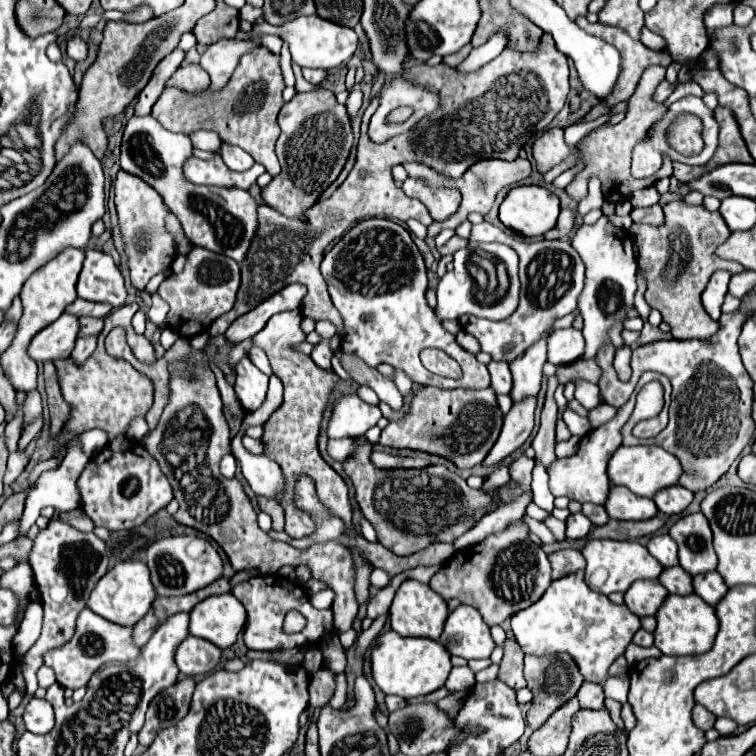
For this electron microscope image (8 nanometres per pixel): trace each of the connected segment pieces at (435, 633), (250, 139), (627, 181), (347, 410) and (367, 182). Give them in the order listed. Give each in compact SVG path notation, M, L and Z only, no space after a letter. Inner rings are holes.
M405 580L399 586L399 590L395 592L391 610L389 610L391 628L399 636L425 636L425 638L433 638L433 640L439 640L447 616L449 616L447 602L437 592L433 592L427 584L421 584L417 580Z
M261 46L241 58L241 64L221 92L213 94L209 90L203 90L199 94L187 94L177 88L165 88L155 102L155 118L163 128L181 134L191 134L201 128L213 132L217 130L223 142L241 146L255 158L255 162L263 164L271 176L277 176L281 172L281 166L275 156L275 142L279 136L277 114L283 106L283 90L285 82L279 66L279 56Z
M649 66L643 76L641 76L641 82L637 86L634 94L631 96L631 106L627 110L627 116L621 124L617 126L603 126L603 128L597 128L589 140L585 140L585 146L583 146L583 152L581 152L581 160L587 162L587 168L585 172L589 174L597 174L601 184L603 184L603 192L605 192L605 198L611 200L611 202L619 202L619 200L627 200L629 194L637 188L645 188L649 184L654 184L663 176L671 176L673 174L673 166L671 166L671 160L665 160L661 169L654 177L645 179L636 179L631 176L629 172L629 158L631 158L631 148L641 142L647 134L647 128L651 128L651 124L657 121L657 118L661 118L661 114L667 110L662 103L655 102L653 100L653 92L657 88L657 84L661 84L665 78L665 68L663 66Z
M339 394L333 406L333 414L327 422L329 438L357 438L363 436L369 428L373 428L381 410L373 404L363 402L357 394Z
M541 40L537 52L531 54L521 54L505 48L495 60L471 74L459 74L447 64L417 64L409 70L403 70L401 74L407 82L437 92L439 110L419 120L407 134L399 134L383 144L375 144L367 136L367 124L379 108L379 94L373 96L369 108L363 114L357 162L347 180L333 192L331 198L313 204L305 212L305 222L287 218L275 208L261 204L259 230L249 248L249 256L241 266L241 288L237 292L237 302L229 314L219 316L219 320L211 324L209 336L223 334L235 318L249 312L269 294L275 294L293 282L301 282L309 288L307 296L303 298L303 316L309 316L316 322L329 320L339 330L339 336L343 336L343 318L333 306L327 284L319 272L325 248L365 218L395 218L403 222L415 218L425 226L433 222L429 214L413 214L413 208L401 208L401 194L397 192L393 196L391 168L415 160L425 162L439 174L459 178L471 164L485 158L515 160L529 138L545 132L547 124L559 114L569 94L567 56L555 48L553 40Z

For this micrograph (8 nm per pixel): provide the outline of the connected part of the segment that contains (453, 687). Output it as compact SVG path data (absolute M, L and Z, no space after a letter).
M461 666L461 668L453 668L445 688L449 692L459 692L459 690L471 690L475 686L475 674L469 666Z

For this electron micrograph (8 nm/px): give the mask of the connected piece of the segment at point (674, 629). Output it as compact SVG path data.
M697 594L667 596L661 608L657 610L655 618L657 618L657 628L653 632L655 646L669 656L693 656L709 652L719 630L719 620L715 616L715 610L709 604L705 604Z

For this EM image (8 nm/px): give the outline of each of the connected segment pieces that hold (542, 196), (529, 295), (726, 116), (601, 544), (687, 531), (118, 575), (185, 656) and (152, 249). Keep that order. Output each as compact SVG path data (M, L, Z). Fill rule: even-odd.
M515 186L501 202L499 220L521 236L543 236L557 224L559 198L543 186Z
M481 222L473 224L469 240L473 242L501 242L511 246L519 254L519 278L521 278L521 302L513 316L493 322L485 318L469 316L467 324L463 324L463 330L477 338L483 352L491 354L493 360L505 360L513 362L517 356L521 356L529 346L533 346L551 326L557 318L573 312L577 308L577 296L583 288L585 278L585 266L581 264L581 258L571 248L567 240L539 240L539 242L525 242L517 240L503 230L499 230L493 224ZM513 344L515 348L505 354L503 346Z
M717 106L715 108L715 120L719 122L719 148L715 150L715 156L709 160L705 168L717 166L717 164L729 164L729 162L745 162L753 164L753 158L739 134L739 126L733 118L733 114L727 108Z
M589 540L585 548L581 550L587 562L585 568L585 580L591 584L593 590L601 594L611 594L611 592L625 592L635 580L645 580L645 578L657 578L663 570L657 560L647 552L645 546L639 542L617 542L617 540ZM605 570L605 571L599 571Z
M703 512L681 516L669 528L669 536L679 546L679 564L685 572L697 576L717 568L717 556L711 542L711 528Z
M127 560L127 562L115 564L97 582L97 586L93 588L93 592L89 596L89 608L109 622L115 622L115 624L121 624L121 626L133 626L147 614L155 596L157 594L153 592L153 584L149 580L147 564L143 564L139 560Z
M187 636L175 650L175 662L185 676L209 674L221 660L221 650L203 638Z
M119 170L115 178L115 206L119 214L121 232L125 238L125 252L129 256L131 282L135 288L143 290L147 282L155 274L167 270L175 258L175 240L169 236L165 228L167 206L163 204L163 198L153 188L149 188L147 182L123 170Z

